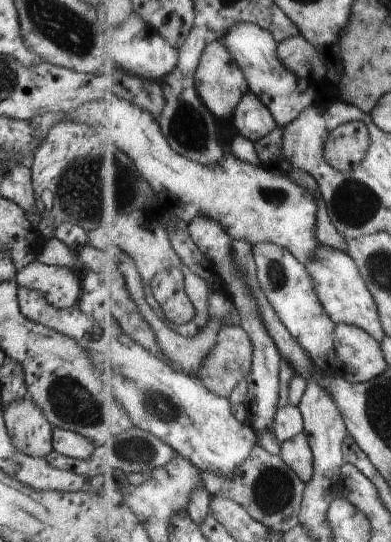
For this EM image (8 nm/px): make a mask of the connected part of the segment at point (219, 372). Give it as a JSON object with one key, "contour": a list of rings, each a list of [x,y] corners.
{"contour":[[[243,324],[241,326],[223,325],[216,346],[204,359],[204,366],[200,371],[199,378],[209,389],[220,396],[229,398],[233,395],[233,391],[239,387],[239,383],[245,377],[249,377],[248,373],[253,369],[255,350],[253,339],[250,338],[249,332]]]}

